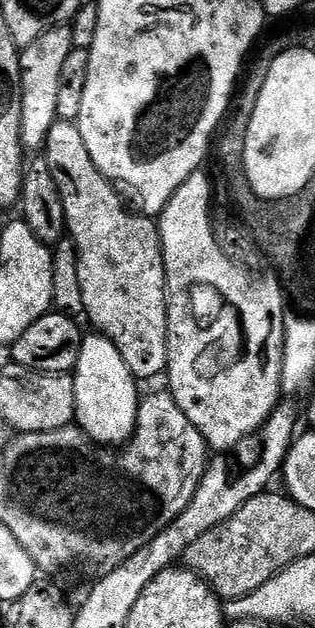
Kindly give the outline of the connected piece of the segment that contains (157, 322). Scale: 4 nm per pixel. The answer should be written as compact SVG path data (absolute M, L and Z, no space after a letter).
M56 120L47 130L46 139L46 170L60 193L64 206L62 222L67 237L76 245L84 314L96 325L93 327L109 338L118 352L122 352L122 360L126 360L136 379L156 378L159 374L161 377L168 368L168 273L164 267L164 246L160 242L159 225L151 217L131 209L128 211L124 207L120 199L121 191L108 181L94 160L90 160L90 152L86 152L86 140L82 140L82 132L75 121Z

